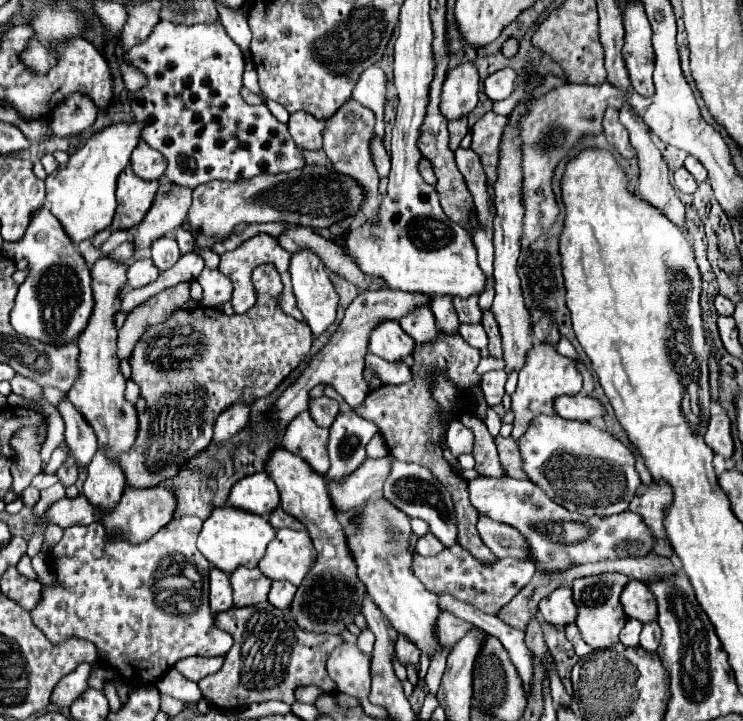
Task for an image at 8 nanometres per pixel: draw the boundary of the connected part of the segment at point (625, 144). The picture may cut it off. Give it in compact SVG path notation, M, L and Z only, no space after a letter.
M608 108L604 114L604 134L606 134L608 144L612 148L616 148L622 154L622 158L634 158L636 156L632 144L628 142L626 128L618 122L618 110L616 108Z

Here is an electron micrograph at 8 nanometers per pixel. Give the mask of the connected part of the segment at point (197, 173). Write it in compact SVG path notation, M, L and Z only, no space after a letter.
M162 20L154 30L152 34L148 36L148 40L144 40L142 44L136 44L128 54L126 58L136 66L140 68L146 76L148 76L148 84L138 90L134 94L134 100L132 100L132 112L134 112L134 120L144 120L146 126L142 128L142 138L144 142L148 142L152 148L156 148L158 152L164 154L164 158L168 160L168 168L166 168L166 180L178 184L178 186L190 186L190 188L196 188L204 182L210 182L210 180L240 180L240 178L252 178L252 176L258 176L260 172L268 172L268 174L278 174L278 172L292 172L292 170L298 170L298 168L304 168L306 162L304 162L304 156L302 156L302 150L294 144L292 136L288 134L288 128L286 124L278 122L272 112L268 110L268 106L250 106L242 100L240 96L240 86L242 86L242 72L244 72L244 58L242 58L242 52L238 48L238 44L226 34L222 22L212 22L212 24L194 24L194 26L182 26L182 24L172 24L172 22L166 22Z

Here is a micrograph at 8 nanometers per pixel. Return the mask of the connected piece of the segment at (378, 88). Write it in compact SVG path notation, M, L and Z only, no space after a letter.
M368 68L366 72L362 72L362 78L358 78L358 86L354 86L352 98L356 102L366 104L374 114L376 114L376 122L374 132L380 138L385 135L384 108L386 105L386 76L382 72L382 68Z

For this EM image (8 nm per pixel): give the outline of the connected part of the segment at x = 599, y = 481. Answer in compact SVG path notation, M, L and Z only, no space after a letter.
M576 394L560 396L554 408L558 416L536 416L526 434L518 440L524 470L530 480L570 512L584 516L612 516L628 510L630 500L640 486L640 476L634 468L636 460L632 452L612 434L588 424L592 418L606 416L602 402L592 396Z

